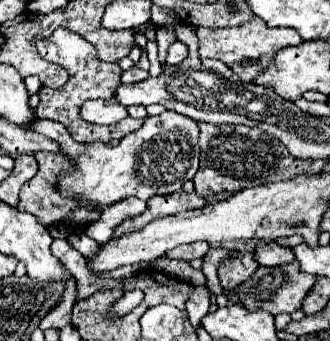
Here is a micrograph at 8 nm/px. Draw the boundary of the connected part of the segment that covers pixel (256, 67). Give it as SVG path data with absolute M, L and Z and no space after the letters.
M254 17L240 27L212 29L212 31L210 29L198 29L196 33L200 39L200 57L212 57L212 59L224 61L246 83L252 83L254 77L258 77L258 73L268 69L270 61L274 61L274 57L280 49L302 43L302 39L298 37L298 33L294 29L284 29L284 27L272 29L260 17Z

